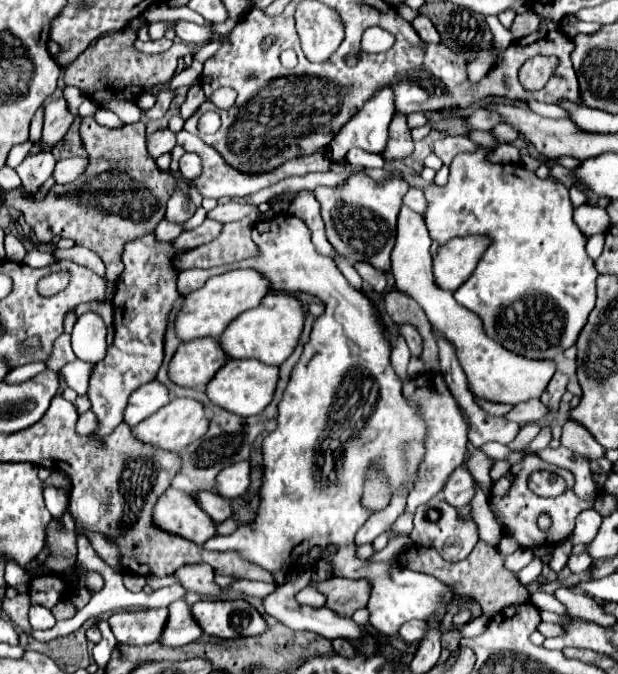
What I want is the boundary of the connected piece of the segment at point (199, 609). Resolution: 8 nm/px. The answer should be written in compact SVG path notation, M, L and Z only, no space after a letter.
M201 600L191 606L191 614L205 634L225 640L257 636L267 628L267 622L261 618L261 614L245 600Z

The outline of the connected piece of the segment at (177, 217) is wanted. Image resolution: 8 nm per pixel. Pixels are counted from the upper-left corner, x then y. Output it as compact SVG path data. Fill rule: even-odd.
M177 190L173 192L173 196L169 198L169 208L165 212L165 218L169 222L177 222L177 224L183 224L185 220L189 220L195 212L195 206L191 202L185 200L185 196Z

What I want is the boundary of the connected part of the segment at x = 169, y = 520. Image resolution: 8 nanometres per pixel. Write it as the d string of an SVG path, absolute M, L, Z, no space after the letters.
M167 488L153 506L153 526L165 532L175 532L199 546L217 534L215 522L201 512L189 492L173 488Z

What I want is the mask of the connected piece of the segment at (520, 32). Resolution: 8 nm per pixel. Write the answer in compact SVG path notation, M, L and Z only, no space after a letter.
M527 10L527 12L519 14L519 16L515 16L513 26L511 26L511 32L513 32L515 40L519 40L519 38L529 36L531 32L537 32L537 28L539 28L537 14L533 10Z

